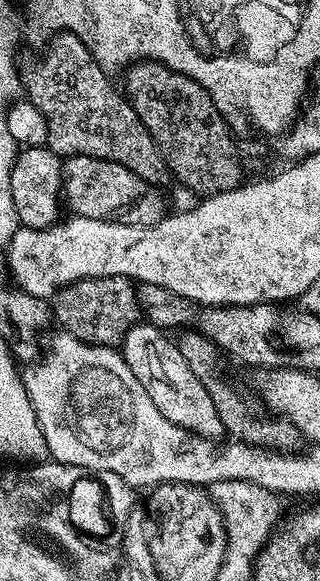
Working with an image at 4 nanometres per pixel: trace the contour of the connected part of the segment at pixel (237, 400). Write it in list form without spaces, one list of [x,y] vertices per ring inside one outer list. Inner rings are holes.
[[[183,331],[179,335],[177,344],[181,355],[185,355],[185,363],[189,363],[193,375],[197,375],[197,379],[201,379],[201,387],[205,387],[205,391],[209,391],[209,399],[213,399],[213,407],[217,407],[217,415],[221,415],[223,432],[230,440],[255,445],[259,449],[274,449],[280,453],[294,453],[300,448],[301,434],[296,425],[274,415],[262,417],[251,406],[250,399],[241,390],[234,389],[227,382],[227,377],[223,374],[223,365],[219,362],[221,350],[218,346],[198,331]]]

